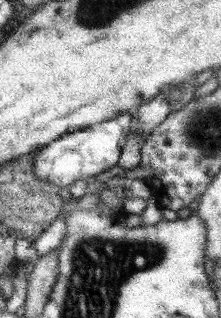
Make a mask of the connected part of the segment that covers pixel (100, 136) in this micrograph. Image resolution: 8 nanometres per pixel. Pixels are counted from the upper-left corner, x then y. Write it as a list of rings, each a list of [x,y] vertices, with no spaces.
[[[125,111],[108,121],[67,133],[58,140],[43,145],[35,152],[32,168],[35,179],[47,181],[52,185],[68,186],[73,181],[91,179],[97,173],[110,169],[118,161],[133,120],[131,111]]]

